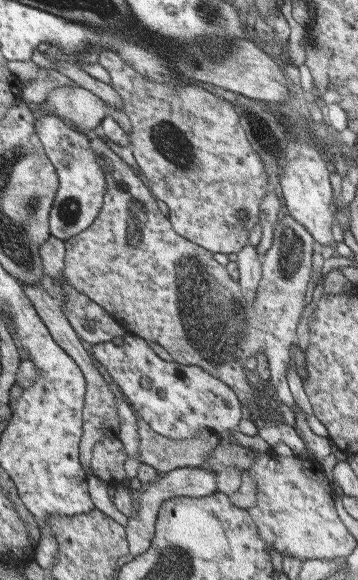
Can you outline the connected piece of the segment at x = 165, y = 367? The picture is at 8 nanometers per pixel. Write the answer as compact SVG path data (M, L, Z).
M127 333L121 345L102 342L92 346L93 356L129 400L135 415L155 433L169 439L187 439L200 430L213 436L229 433L247 416L237 394L226 384L196 365L161 360L140 337Z

